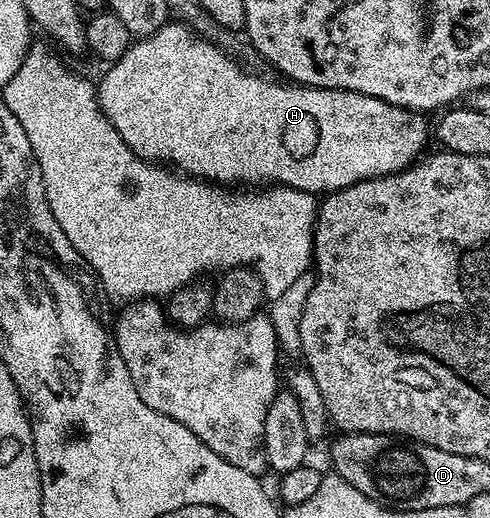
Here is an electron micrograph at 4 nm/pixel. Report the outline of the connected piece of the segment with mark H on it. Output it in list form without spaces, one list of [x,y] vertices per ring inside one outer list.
[[[169,21],[159,28],[153,35],[138,38],[130,45],[121,59],[110,62],[105,67],[105,76],[95,83],[95,98],[101,111],[111,121],[111,125],[123,137],[125,144],[131,148],[140,159],[157,160],[186,176],[214,185],[280,185],[294,187],[300,191],[310,193],[328,193],[338,191],[344,187],[355,185],[359,181],[374,179],[380,175],[390,175],[410,167],[417,162],[419,156],[426,150],[425,142],[431,139],[431,127],[425,124],[424,114],[410,111],[403,107],[396,107],[385,103],[375,97],[367,97],[363,93],[354,91],[333,91],[330,87],[306,87],[304,85],[286,85],[281,83],[268,83],[249,71],[244,71],[236,63],[234,56],[216,43],[198,37],[193,28],[181,21]]]

